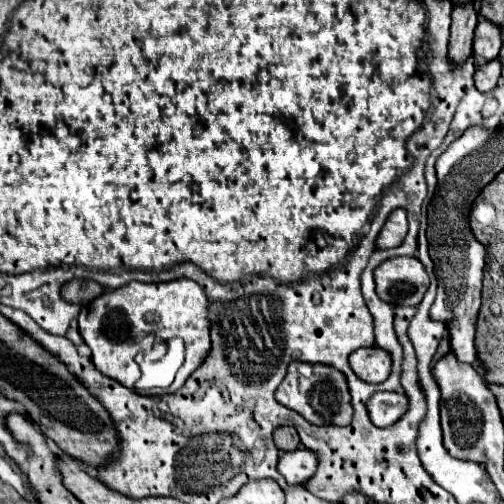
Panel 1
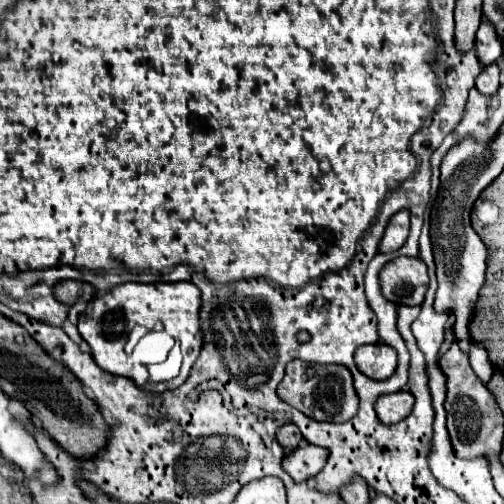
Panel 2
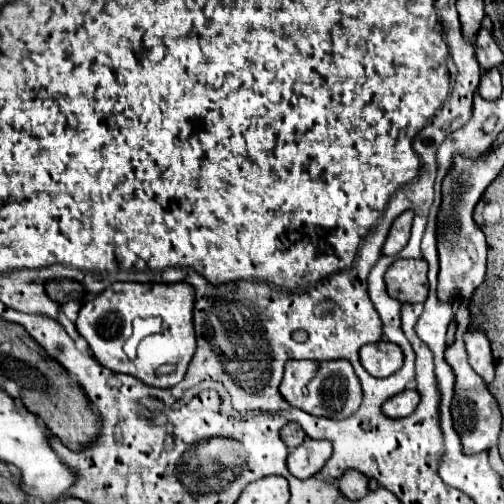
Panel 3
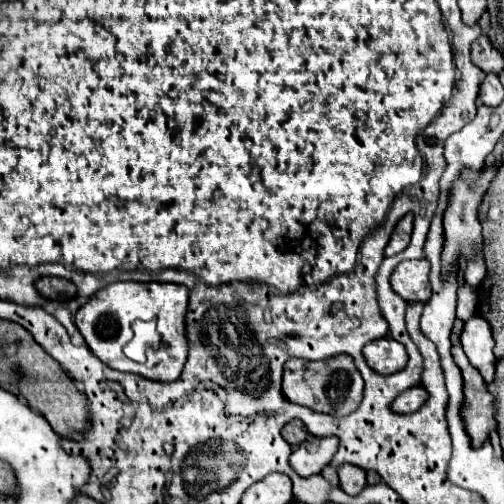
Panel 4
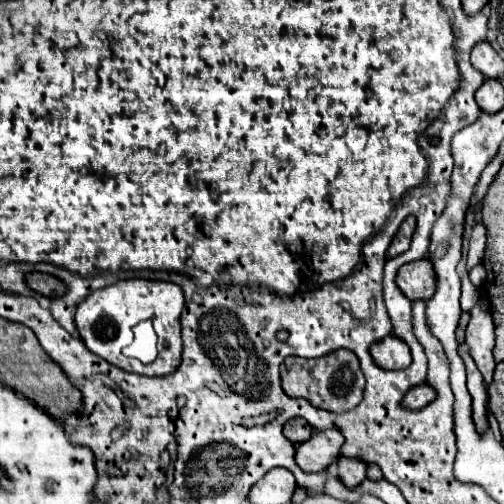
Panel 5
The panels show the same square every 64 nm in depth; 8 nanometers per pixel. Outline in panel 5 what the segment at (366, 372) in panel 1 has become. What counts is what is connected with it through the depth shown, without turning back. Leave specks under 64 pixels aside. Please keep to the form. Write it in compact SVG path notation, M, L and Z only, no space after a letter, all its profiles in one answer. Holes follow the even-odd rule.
M386 336L384 340L378 340L370 346L370 356L374 364L378 364L384 370L402 370L408 368L412 362L410 350L404 342L396 340L396 336Z

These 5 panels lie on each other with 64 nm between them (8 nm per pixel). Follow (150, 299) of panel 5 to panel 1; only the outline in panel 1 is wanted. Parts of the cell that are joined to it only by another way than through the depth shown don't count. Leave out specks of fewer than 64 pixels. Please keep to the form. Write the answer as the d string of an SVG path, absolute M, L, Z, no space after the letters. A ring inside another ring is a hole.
M178 278L178 280L170 280L170 282L158 282L158 284L144 284L144 282L130 282L130 284L126 284L126 286L120 286L120 288L114 288L114 290L108 290L108 292L104 292L104 294L102 294L102 296L98 296L98 298L94 298L94 300L92 300L92 302L90 302L90 304L86 304L86 306L84 306L84 308L82 308L82 310L80 310L80 316L78 316L78 326L80 326L80 336L82 336L82 338L84 338L84 342L86 342L86 344L88 344L88 346L90 346L90 350L92 350L92 364L94 364L94 366L96 366L96 368L98 368L98 370L100 370L100 372L102 372L102 374L104 374L104 376L108 376L108 378L112 378L112 380L116 380L116 382L120 382L120 384L122 384L122 386L126 386L126 388L132 388L132 368L136 368L136 364L132 364L132 356L136 356L136 352L139 353L140 351L143 351L144 357L147 360L154 360L154 358L150 358L150 356L148 356L148 354L146 354L146 350L138 350L138 348L140 348L140 340L144 340L144 334L154 334L154 336L156 336L156 338L159 338L162 340L162 342L156 343L156 338L154 338L154 348L156 348L156 346L158 346L158 344L164 344L164 346L166 346L166 352L164 352L164 354L162 354L162 356L160 356L160 358L156 358L156 360L162 359L165 356L165 354L167 353L167 350L168 350L167 341L168 340L171 340L173 338L180 338L183 340L183 342L186 342L186 348L188 348L188 356L186 356L186 362L184 362L184 368L180 368L180 372L178 372L178 374L176 374L176 380L174 380L174 384L172 384L172 388L168 388L168 392L172 392L172 394L174 394L174 392L176 392L176 390L178 390L178 388L180 388L180 386L182 386L182 384L184 384L184 382L186 382L186 380L188 380L188 376L190 376L190 374L192 374L192 372L194 372L194 370L196 370L196 368L200 368L200 366L202 366L202 362L204 362L204 360L206 360L206 356L208 356L208 352L210 352L210 318L208 318L208 296L206 296L206 294L204 294L204 290L202 290L202 288L200 288L200 286L198 286L198 284L196 284L196 282L194 282L194 280L190 280L190 278Z

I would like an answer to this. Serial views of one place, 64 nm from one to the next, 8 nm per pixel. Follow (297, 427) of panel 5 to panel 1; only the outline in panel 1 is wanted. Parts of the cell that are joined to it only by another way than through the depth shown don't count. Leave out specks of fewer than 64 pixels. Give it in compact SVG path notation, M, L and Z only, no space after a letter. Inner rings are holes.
M282 426L274 430L274 444L278 450L294 450L300 446L300 438L298 432L292 426Z

